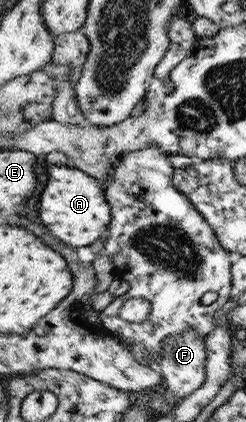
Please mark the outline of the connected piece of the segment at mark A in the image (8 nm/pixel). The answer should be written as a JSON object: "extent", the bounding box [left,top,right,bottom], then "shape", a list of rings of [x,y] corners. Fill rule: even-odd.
{"extent":[41,165,113,248],"shape":[[[47,165],[49,181],[42,194],[41,219],[55,233],[57,239],[74,248],[93,245],[110,229],[113,221],[113,207],[109,204],[106,189],[97,177],[79,168],[66,165]]]}

